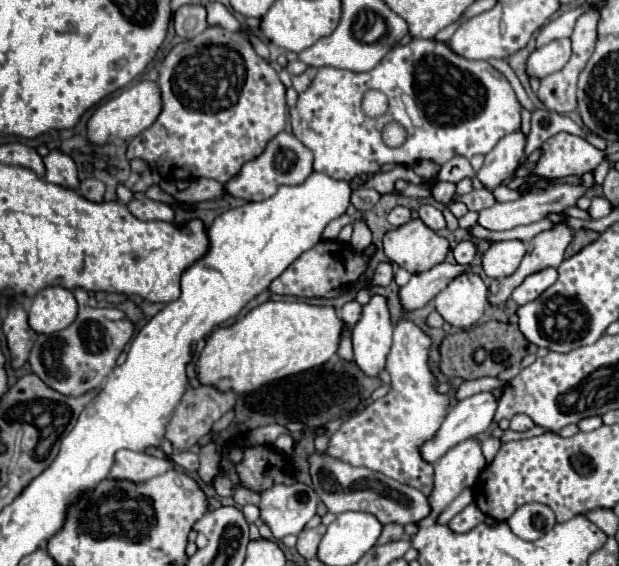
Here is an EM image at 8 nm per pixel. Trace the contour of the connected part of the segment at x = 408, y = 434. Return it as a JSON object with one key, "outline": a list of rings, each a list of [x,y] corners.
{"outline":[[[401,318],[393,330],[393,346],[387,356],[385,370],[391,376],[391,390],[367,406],[361,414],[349,418],[329,438],[327,456],[345,460],[351,466],[365,466],[381,472],[401,484],[421,490],[425,496],[433,492],[433,464],[421,460],[421,444],[431,440],[449,414],[449,396],[437,390],[437,378],[429,368],[429,348],[433,340],[417,324]]]}

